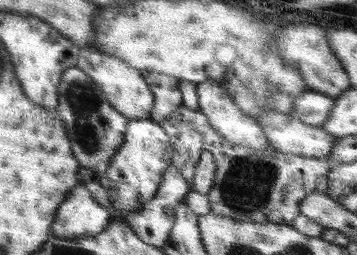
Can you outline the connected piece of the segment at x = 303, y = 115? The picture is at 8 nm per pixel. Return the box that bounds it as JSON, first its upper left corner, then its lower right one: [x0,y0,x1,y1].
[291,90,335,126]

